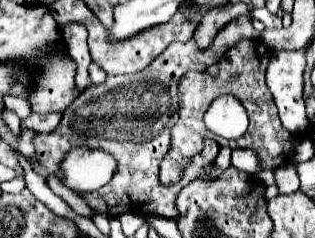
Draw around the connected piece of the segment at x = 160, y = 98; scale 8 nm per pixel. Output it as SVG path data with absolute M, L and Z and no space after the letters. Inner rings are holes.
M237 17L231 21L231 25L225 25L219 29L215 41L207 49L199 49L195 45L195 39L189 39L187 43L175 41L175 45L169 45L147 69L135 75L119 75L109 77L101 85L91 85L83 89L75 101L63 111L63 119L57 125L55 131L43 135L37 133L33 137L35 145L35 157L27 157L27 161L33 165L35 173L41 177L55 175L59 177L59 161L61 157L67 157L69 149L73 145L89 145L89 149L103 149L105 153L111 153L117 161L115 177L95 193L83 193L81 197L91 207L93 215L103 213L107 217L117 217L121 213L139 213L143 217L149 217L151 213L159 217L177 219L179 211L175 207L175 197L179 195L179 189L183 185L189 185L199 173L215 161L219 153L219 145L215 141L205 141L203 151L193 157L185 169L185 174L177 185L163 187L157 179L159 175L159 163L165 157L171 141L171 127L173 117L177 117L179 101L177 101L177 81L183 77L185 71L203 71L209 65L217 63L219 57L237 41L259 37L257 31L251 25L251 17ZM105 137L117 137L117 139L105 139Z

